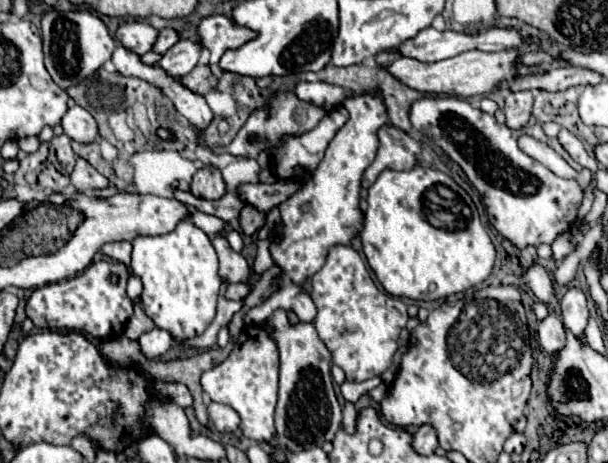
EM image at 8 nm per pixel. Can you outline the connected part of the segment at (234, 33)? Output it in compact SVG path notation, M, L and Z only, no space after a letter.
M207 16L197 26L197 38L199 44L209 50L211 56L207 66L217 76L217 62L221 54L225 54L225 50L233 46L241 46L241 42L247 42L249 38L253 38L253 34L249 34L249 30L241 30L241 26L233 26L227 16Z

